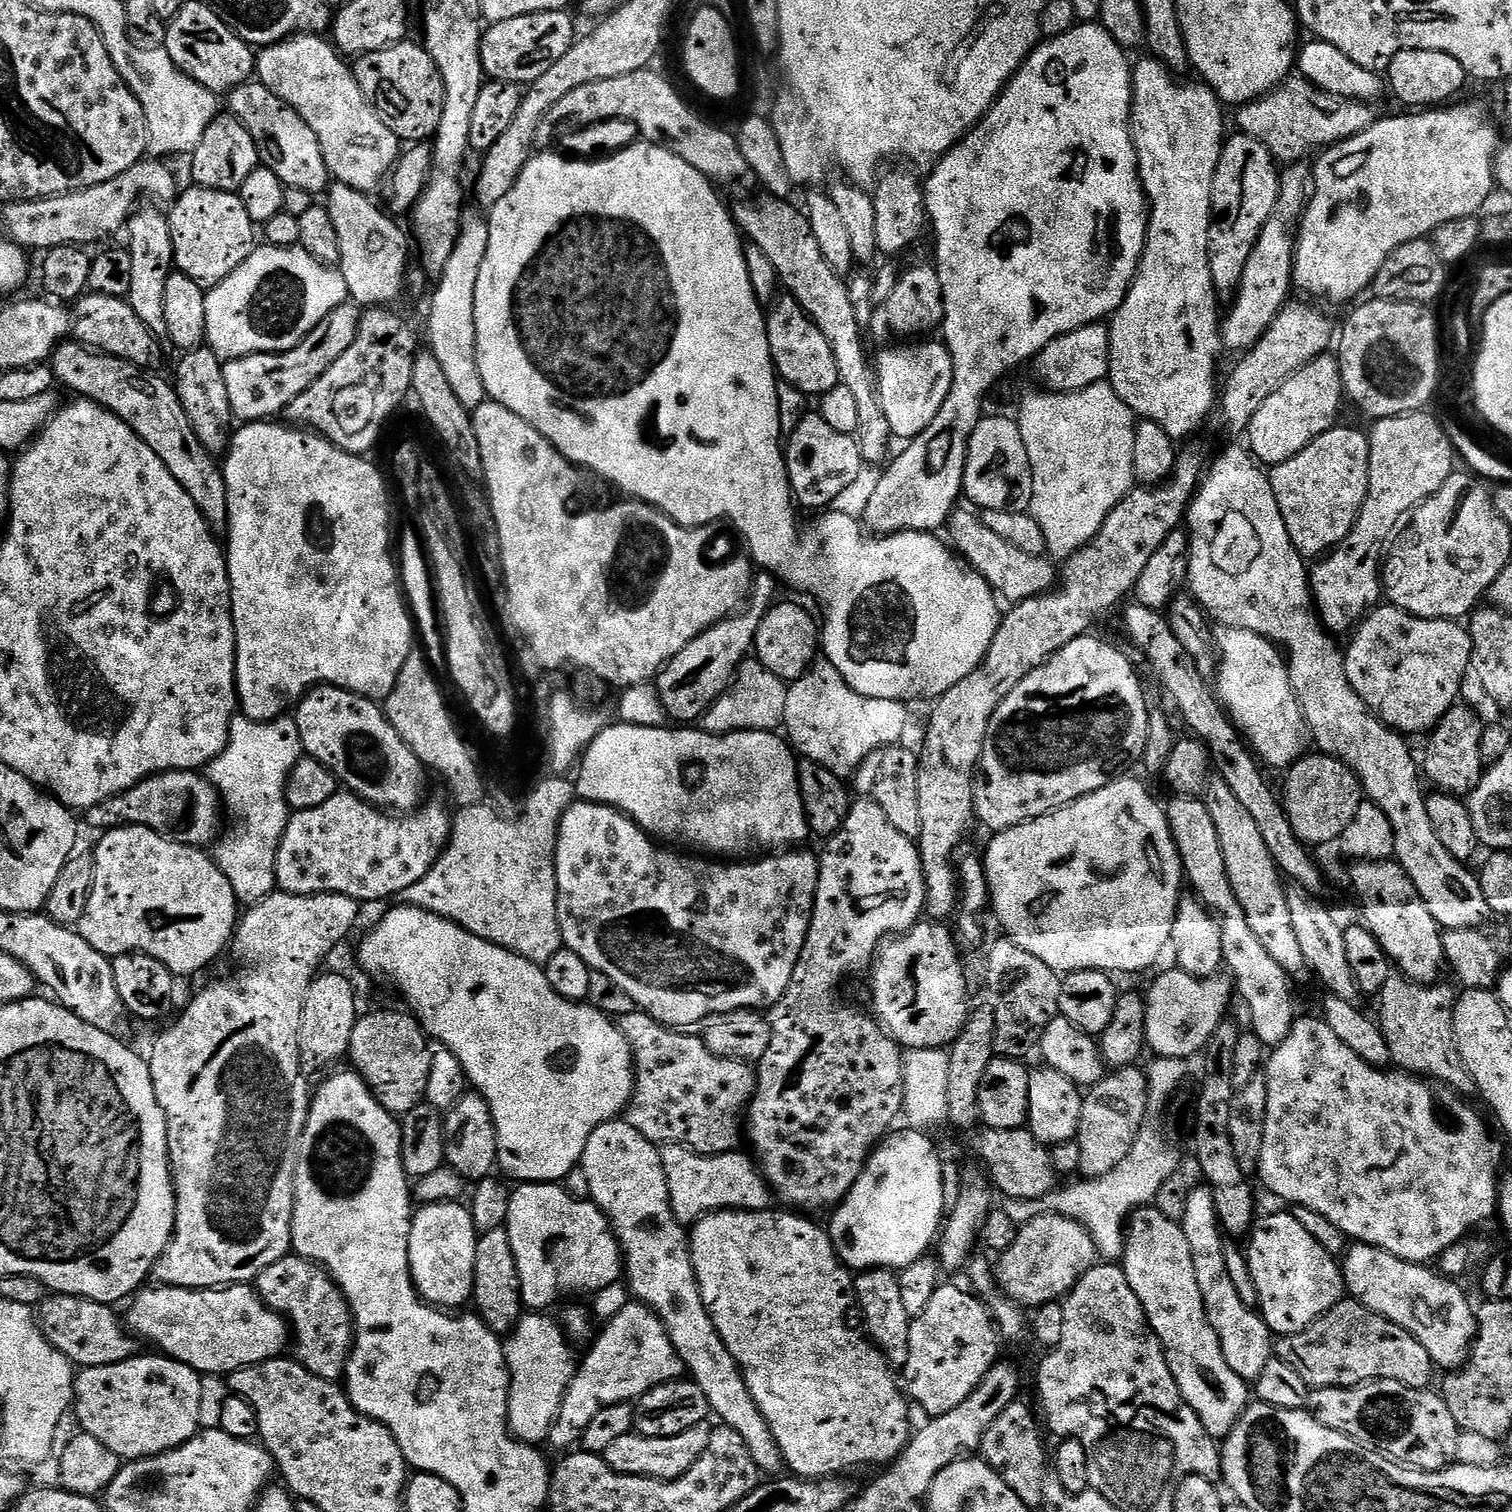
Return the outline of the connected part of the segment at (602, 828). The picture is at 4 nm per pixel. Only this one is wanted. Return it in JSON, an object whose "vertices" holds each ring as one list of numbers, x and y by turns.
{"vertices":[[588,800,574,802,562,818,560,833,556,839,558,926,563,947,574,950,574,954,585,960,592,967,592,971,614,978,614,982,618,982,618,986,622,986,622,990,626,990,626,994,634,998,637,1009,647,1012,658,1023,667,1024,670,1028,688,1030,693,1027,691,1024,703,1025,709,1016,743,1008,767,1009,777,1004,790,986,794,966,802,954,802,946,806,942,806,934,812,921,814,898,820,877,820,862,815,851,813,853,800,851,804,850,784,850,779,854,768,854,763,858,753,859,751,862,713,862,708,858,681,854,679,851,661,846,617,808,605,804,592,804]]}

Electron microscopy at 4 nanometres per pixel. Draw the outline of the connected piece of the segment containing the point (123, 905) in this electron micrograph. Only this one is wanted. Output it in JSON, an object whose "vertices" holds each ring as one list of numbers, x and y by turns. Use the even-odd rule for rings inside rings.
{"vertices":[[130,826,129,828,110,828,103,833,104,836,96,844,94,859,96,869,94,870,94,882,92,883,92,893,86,902,86,914,82,914,78,930,94,950,98,950,103,956,115,958,125,956,128,952,141,952,150,958,158,958,166,967,175,972,177,977,192,976,195,972,203,970,207,964,212,964,224,952,224,947,231,945,234,940,234,933,238,927,238,901,226,874,216,865,215,859,207,851,192,848,188,844,179,844,173,840,167,840,164,836,159,836,154,830,143,828,142,826]]}

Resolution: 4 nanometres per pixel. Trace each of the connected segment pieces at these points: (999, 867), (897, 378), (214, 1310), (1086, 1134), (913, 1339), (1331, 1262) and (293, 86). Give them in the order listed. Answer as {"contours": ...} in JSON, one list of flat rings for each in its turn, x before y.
{"contours":[[[1117,778,1111,780,1106,786,1102,786,1102,790,1094,790,1090,794,1086,794,1082,798,1078,798,1072,804,1066,804,1062,808,1056,808,1052,812,1047,812,1045,816,1034,818,1025,824,1014,826,1005,832,997,832,991,837,992,841,988,844,988,849,982,852,982,859,984,861,984,869,986,870,986,878,988,879,988,894,990,897,991,911,996,911,996,916,1000,919,1000,924,1004,927,1003,935,1009,940,1013,940,1018,946,1022,946,1022,950,1027,950,1029,954,1034,954,1034,958,1042,958,1042,962,1046,962,1046,966,1050,966,1054,971,1061,974,1070,972,1081,972,1082,970,1096,970,1097,972,1106,972,1109,974,1117,974,1116,972,1144,972,1147,968,1152,968,1160,960,1160,955,1165,951,1169,951,1172,942,1172,931,1174,930,1174,918,1177,910,1180,909,1180,902,1182,899,1182,891,1180,887,1185,887,1186,877,1184,875,1184,867,1180,864,1180,855,1176,849,1176,843,1172,837,1172,831,1168,825,1168,813,1163,803,1159,804,1154,797,1148,793,1148,788,1140,780,1124,780,1125,778]],[[912,342,909,348,884,348,880,357,875,357,876,385,882,402,882,410,886,414,886,422,890,422,890,430,897,441,907,442,914,439,934,418,938,410,942,410,942,402,946,402,946,394,950,394,952,385,952,355,943,343,924,344,928,342]],[[251,1283,230,1284,222,1288,148,1286,135,1293,128,1306,126,1327,133,1336,141,1341,149,1340,156,1347,153,1349,201,1374,209,1372,212,1376,223,1377,227,1373,237,1372,239,1368,277,1359,283,1353,280,1351,290,1344,288,1321,262,1303]],[[1143,1067,1117,1068,1087,1089,1078,1137,1082,1150,1079,1175,1089,1180,1100,1179,1121,1165,1138,1138,1147,1109,1148,1077]],[[941,1283,926,1310,915,1316,910,1326,902,1388,907,1399,928,1412,929,1417,941,1416,954,1410,954,1406,962,1406,998,1360,998,1329,992,1322,992,1315,979,1296,964,1288]],[[1276,1212,1273,1216,1262,1217,1261,1220,1259,1217,1253,1223,1250,1239,1252,1241,1246,1244,1246,1255,1260,1299,1258,1311,1264,1317,1266,1326,1277,1337,1306,1330,1314,1321,1326,1315,1334,1305,1345,1299,1344,1273,1337,1257,1326,1254,1326,1250,1318,1246,1318,1242,1306,1231,1306,1226,1298,1222,1295,1214,1288,1213,1287,1216,1284,1212]],[[323,35,293,36,291,40,259,49,255,75,259,83,268,87,270,94,282,98,282,102,286,102,289,108,299,114,302,122,314,130,314,138,318,138,318,146,322,148,322,158,326,158,329,177,359,192,372,194,379,184,381,187,385,183,386,177,396,167,402,155,402,141,373,110,371,102,364,97,358,86,355,71,349,65,347,68,344,63,345,57]]]}

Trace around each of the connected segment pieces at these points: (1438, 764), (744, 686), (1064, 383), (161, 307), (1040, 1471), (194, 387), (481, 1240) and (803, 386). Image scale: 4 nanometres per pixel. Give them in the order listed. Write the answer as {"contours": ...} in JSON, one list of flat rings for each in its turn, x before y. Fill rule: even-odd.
{"contours":[[[1464,702,1457,703,1444,715,1444,719,1436,725,1434,731,1427,737,1428,757,1422,760,1422,772,1433,784,1433,789,1444,794,1468,794,1480,781,1486,765,1480,757,1480,743,1484,733,1485,721,1476,717,1472,708,1467,708]],[[749,658,741,664,731,687,701,717,703,731,724,735,732,732,777,731,784,722,787,683,766,670,760,662]],[[1102,322,1087,324,1048,343,1036,355,1030,368,1033,368,1035,378,1041,383,1040,386,1047,391,1077,392,1107,379,1109,352,1109,327]],[[148,206,152,208,148,208,143,212,143,210,137,211,132,217,128,219,128,223,126,225,126,233,128,232,128,241,126,241,126,247,128,249,128,253,130,254,130,290,128,291,128,295,126,297,128,305,134,310,134,314,138,314,138,318,142,318,142,322,148,329,153,332,156,337,164,338,167,337,168,331,166,330,166,282,168,279,172,277,172,273,174,271,174,265,176,263,176,259,174,258,174,238,170,234,170,226,168,225,168,217,162,211,159,212,159,207,156,206]],[[1023,1402,1006,1406,1006,1410,1002,1410,1002,1414,990,1422,978,1449,983,1460,1000,1475,1010,1490,1014,1490,1014,1494,1018,1494,1018,1498,1022,1498,1030,1510,1039,1509,1044,1483,1050,1478,1050,1456,1044,1453,1045,1433,1034,1408,1033,1412,1031,1406]],[[207,346,185,351,184,356,176,364,176,380,174,387,182,402,182,410,186,410,186,418,190,418,190,426,194,426,194,434,198,434,198,442,206,446,214,454,224,454,234,435,234,417,230,410,230,398,226,395,226,378,224,364]],[[507,1227,495,1228,489,1232,479,1233,476,1241,476,1253,474,1254,474,1286,472,1287,472,1300,474,1305,476,1304,475,1311,478,1313,481,1320,486,1322,486,1326,492,1329,497,1334,511,1333,512,1329,516,1327,516,1321,520,1319,522,1315,522,1301,520,1299,520,1279,518,1278,518,1262,514,1262,514,1246,510,1246,510,1234]],[[781,295,767,309,766,323,772,362,783,383,794,386,808,398,819,398,840,384,838,362,834,360,830,342,826,342,822,330,814,326,814,322,800,309,800,303,794,297]]]}

